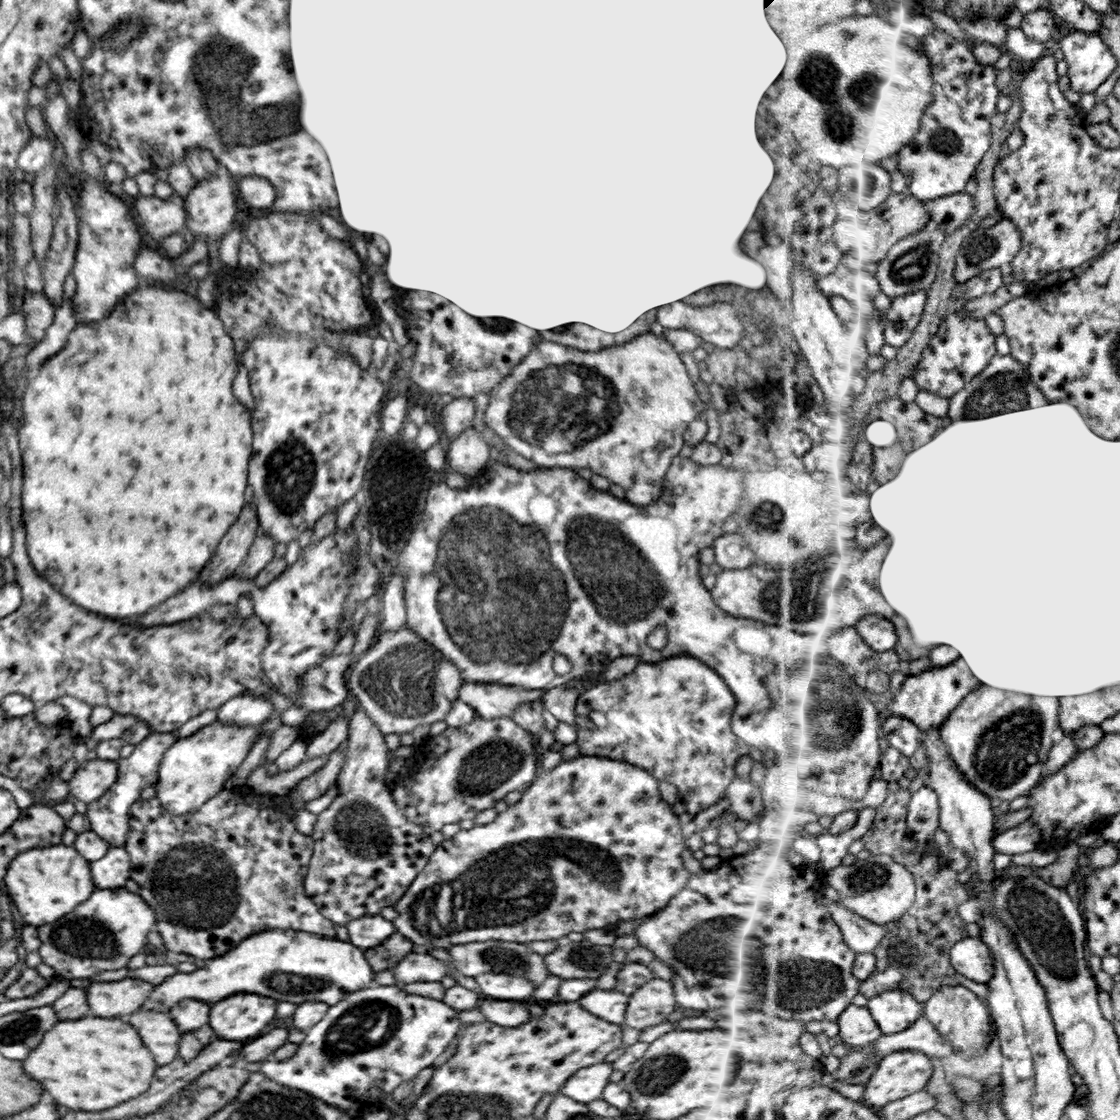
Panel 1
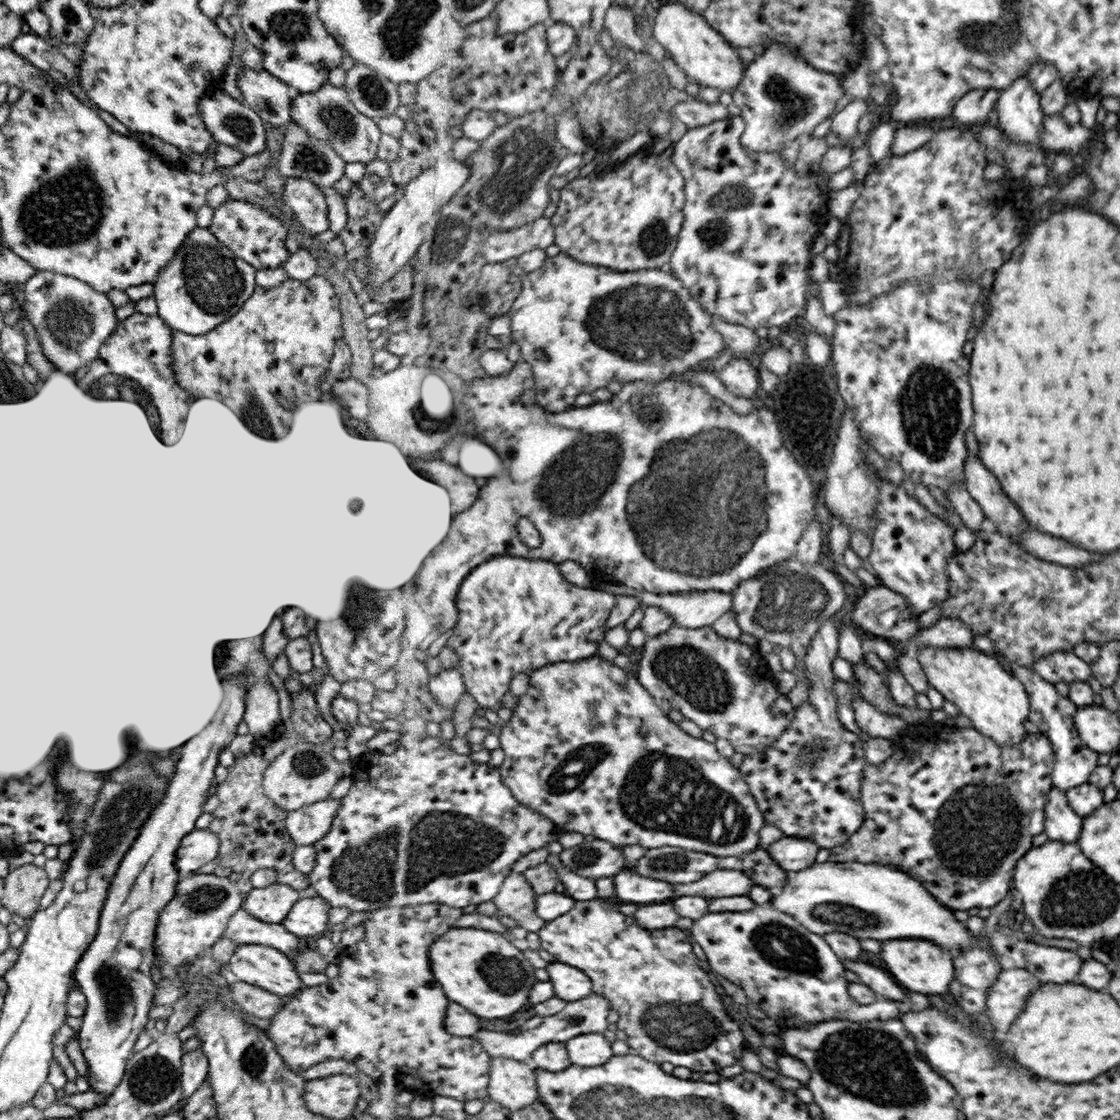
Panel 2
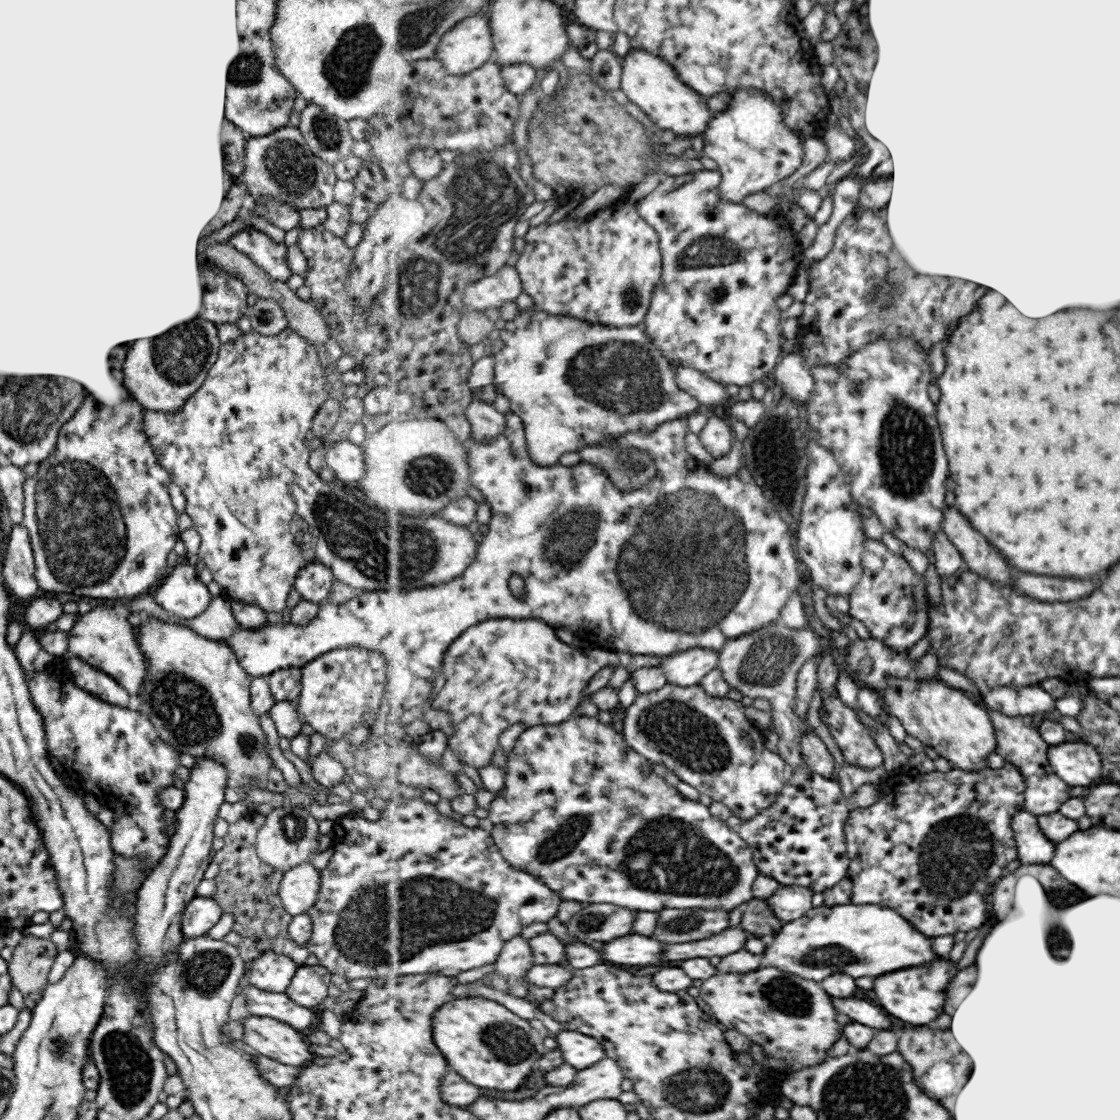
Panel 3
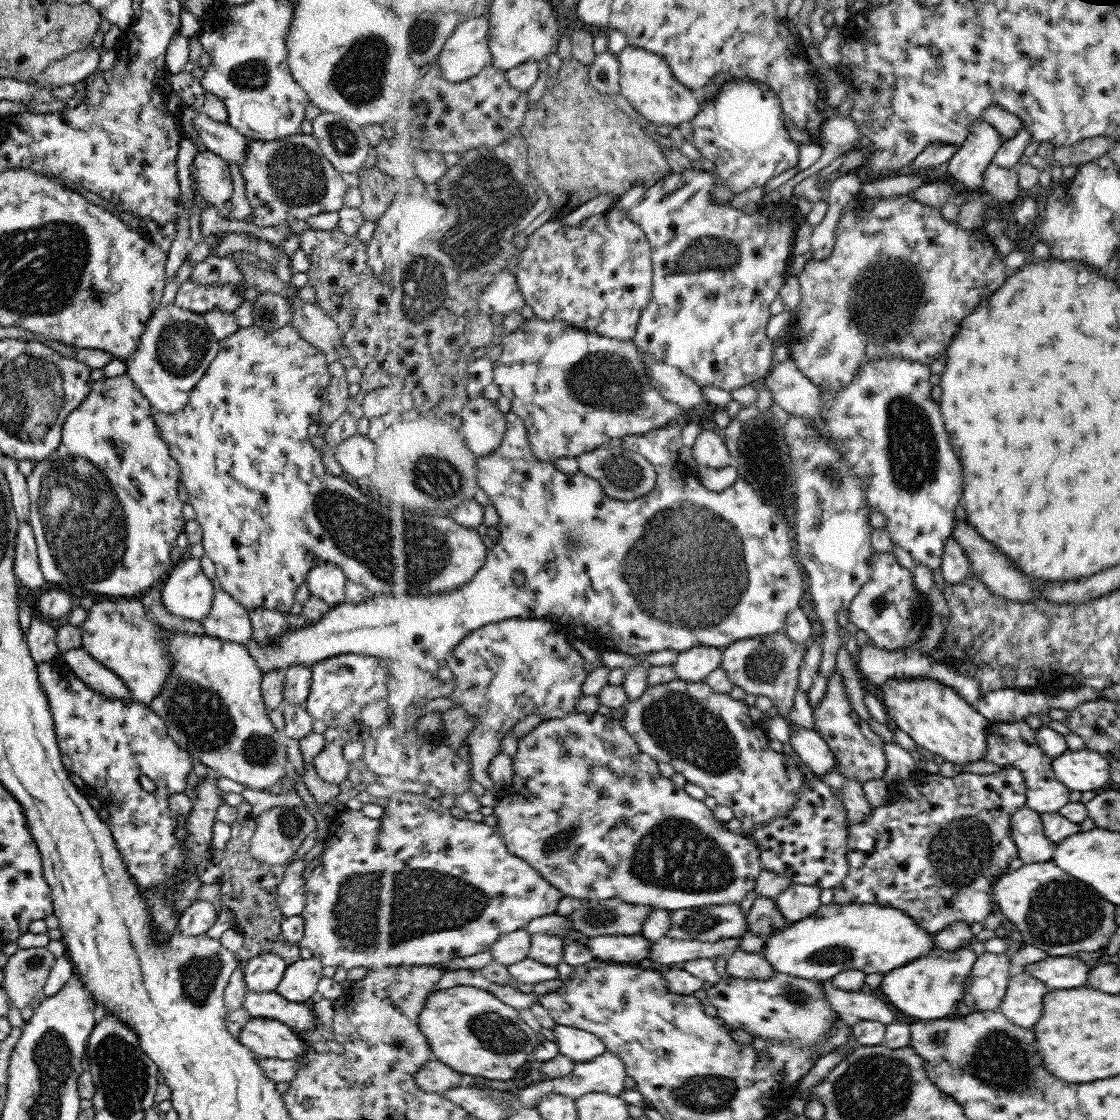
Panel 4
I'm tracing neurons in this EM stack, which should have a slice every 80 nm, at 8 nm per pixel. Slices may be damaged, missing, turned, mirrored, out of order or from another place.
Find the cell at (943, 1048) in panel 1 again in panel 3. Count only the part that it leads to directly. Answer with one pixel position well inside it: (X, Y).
(277, 1005)

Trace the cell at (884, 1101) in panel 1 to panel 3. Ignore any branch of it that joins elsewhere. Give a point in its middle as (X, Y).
(262, 1035)

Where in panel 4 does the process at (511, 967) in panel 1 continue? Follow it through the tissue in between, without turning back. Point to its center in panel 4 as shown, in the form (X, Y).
(713, 924)

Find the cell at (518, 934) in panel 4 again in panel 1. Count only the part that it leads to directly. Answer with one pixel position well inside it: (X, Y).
(648, 1006)

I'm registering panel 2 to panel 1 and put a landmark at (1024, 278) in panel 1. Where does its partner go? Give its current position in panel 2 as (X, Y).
(185, 144)

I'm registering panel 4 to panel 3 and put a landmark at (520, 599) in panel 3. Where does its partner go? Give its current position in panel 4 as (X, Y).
(525, 601)

